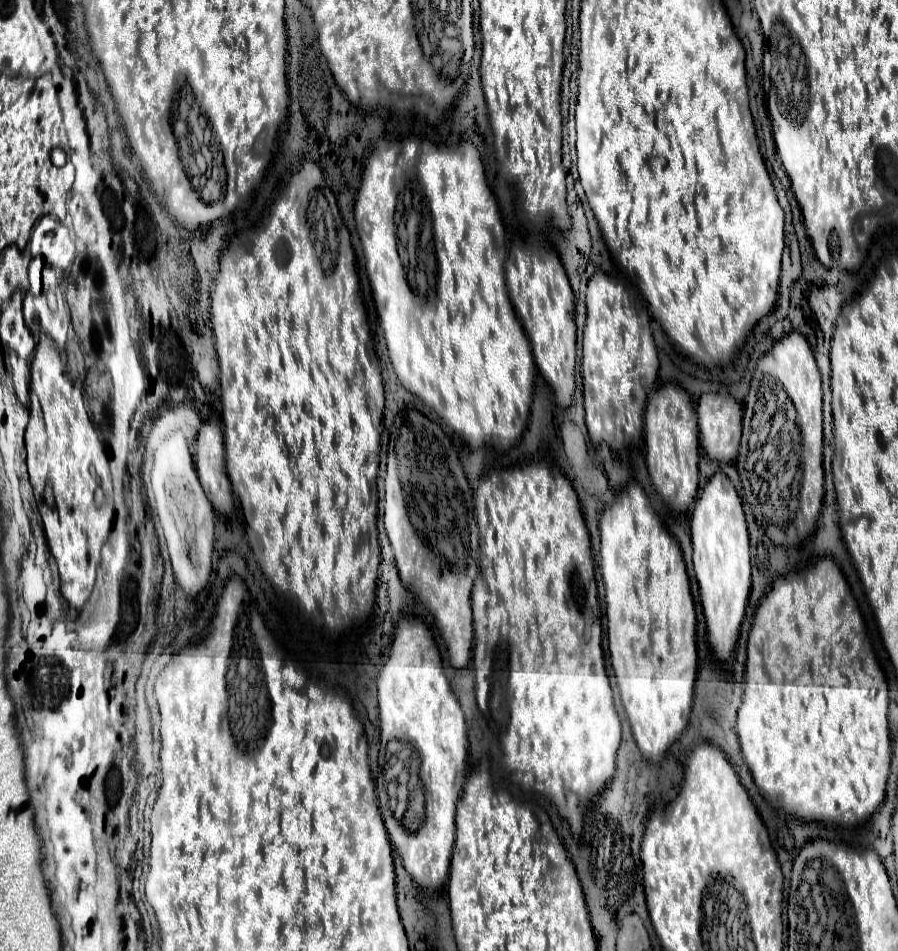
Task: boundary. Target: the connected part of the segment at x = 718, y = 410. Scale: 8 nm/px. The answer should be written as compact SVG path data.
M708 393L698 401L700 447L712 461L730 463L738 455L742 435L742 407L730 395Z

